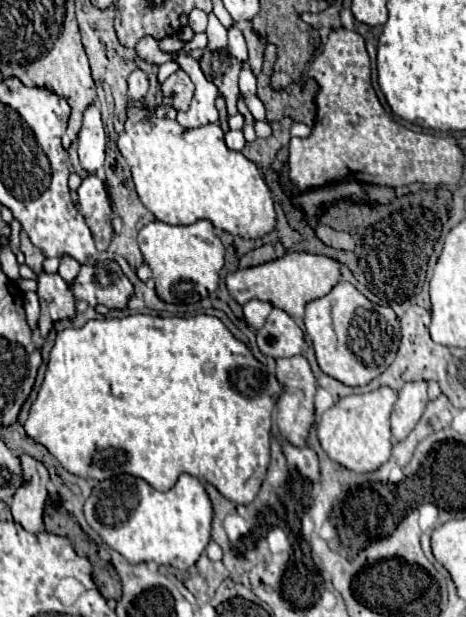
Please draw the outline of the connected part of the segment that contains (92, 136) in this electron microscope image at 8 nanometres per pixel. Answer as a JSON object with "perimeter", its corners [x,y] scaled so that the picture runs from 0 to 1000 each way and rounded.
{"perimeter":[[[200,164],[178,186],[178,206],[170,212],[170,261],[191,280],[212,277],[225,264],[225,232],[230,219],[221,212],[217,183],[208,164]]]}

